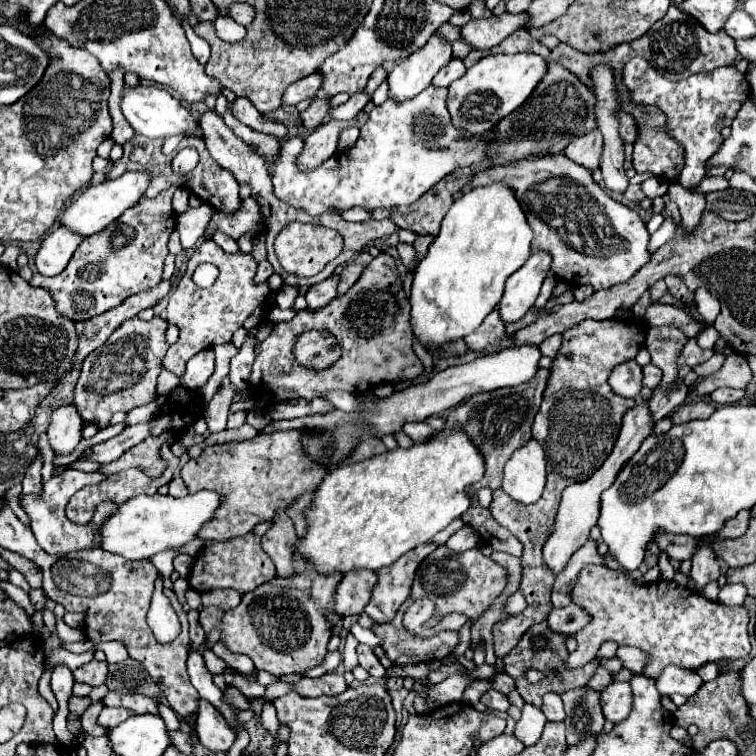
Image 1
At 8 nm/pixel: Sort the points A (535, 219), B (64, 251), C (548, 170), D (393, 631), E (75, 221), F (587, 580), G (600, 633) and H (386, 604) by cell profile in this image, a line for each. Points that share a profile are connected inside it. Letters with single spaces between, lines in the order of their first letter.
A C
B
D
E
F G
H

